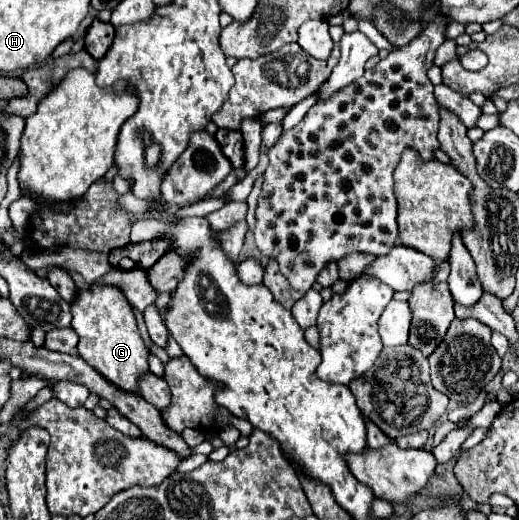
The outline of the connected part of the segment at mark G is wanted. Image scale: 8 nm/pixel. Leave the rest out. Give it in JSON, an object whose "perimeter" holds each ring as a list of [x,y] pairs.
{"perimeter":[[[90,284],[90,288],[76,290],[70,310],[72,328],[80,336],[78,354],[118,388],[136,392],[138,376],[148,372],[148,348],[140,338],[136,318],[132,314],[130,302],[126,302],[126,296],[116,286]]]}

